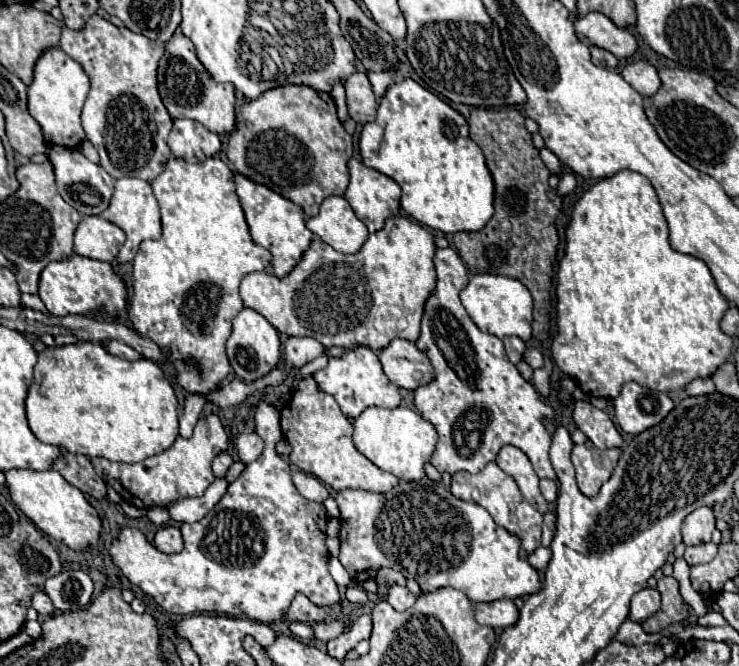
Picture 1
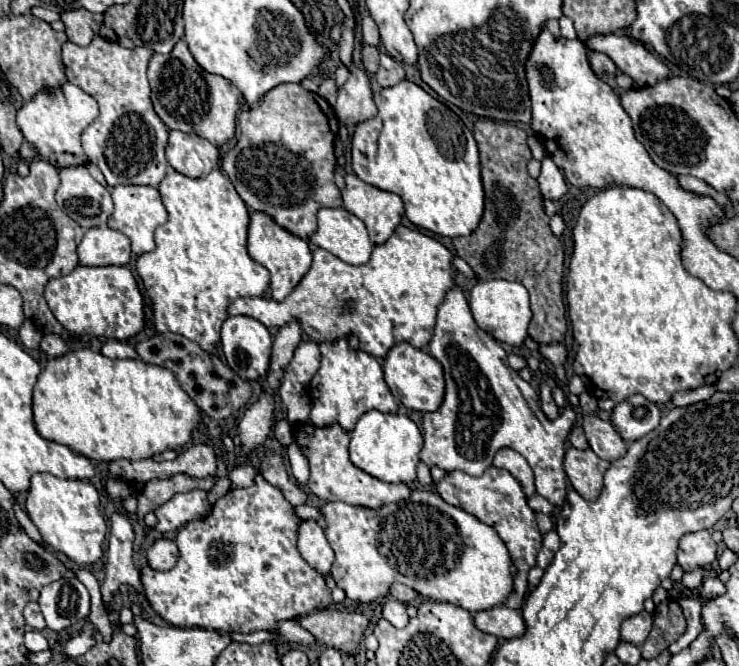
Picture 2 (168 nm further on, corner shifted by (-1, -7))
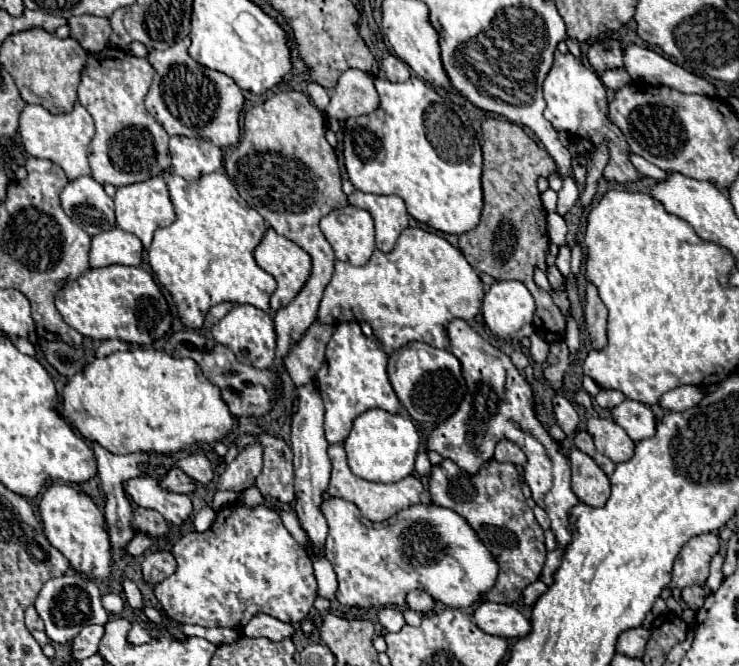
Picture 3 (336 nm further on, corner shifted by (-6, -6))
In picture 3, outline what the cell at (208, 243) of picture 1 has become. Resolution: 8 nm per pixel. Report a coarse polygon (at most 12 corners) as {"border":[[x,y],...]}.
{"border":[[222,172],[170,174],[148,262],[182,324],[268,312],[266,220]]}

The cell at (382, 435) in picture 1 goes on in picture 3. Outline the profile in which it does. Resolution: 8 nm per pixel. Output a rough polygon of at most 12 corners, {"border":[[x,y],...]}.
{"border":[[374,408],[344,440],[358,478],[390,484],[414,472],[410,418]]}

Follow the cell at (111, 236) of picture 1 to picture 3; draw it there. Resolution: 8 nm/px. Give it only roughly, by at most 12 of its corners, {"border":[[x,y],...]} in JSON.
{"border":[[122,228],[92,238],[90,266],[140,266],[142,242]]}

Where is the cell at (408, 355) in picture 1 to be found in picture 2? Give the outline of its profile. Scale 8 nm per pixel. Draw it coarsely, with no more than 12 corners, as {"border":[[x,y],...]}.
{"border":[[409,343],[391,347],[385,381],[407,409],[435,411],[441,365]]}

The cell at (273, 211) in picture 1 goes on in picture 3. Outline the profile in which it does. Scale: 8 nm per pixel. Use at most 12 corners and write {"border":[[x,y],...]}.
{"border":[[268,228],[254,258],[278,288],[270,308],[294,300],[310,276],[298,244]]}

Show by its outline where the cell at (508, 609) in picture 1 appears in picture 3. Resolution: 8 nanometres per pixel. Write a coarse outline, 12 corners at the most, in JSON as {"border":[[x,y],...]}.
{"border":[[482,602],[474,622],[486,634],[524,638],[530,622],[508,604]]}

